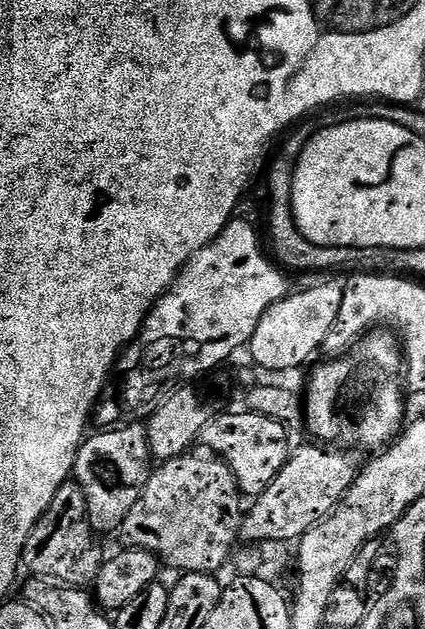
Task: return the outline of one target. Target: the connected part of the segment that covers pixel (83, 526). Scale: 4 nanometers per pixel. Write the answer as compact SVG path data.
M67 481L60 485L60 489L56 489L52 505L48 505L46 512L32 529L22 550L22 567L30 570L31 576L40 579L55 579L70 587L89 588L97 580L98 571L104 562L104 554L98 548L97 538L99 536L90 524L80 485L77 481Z

